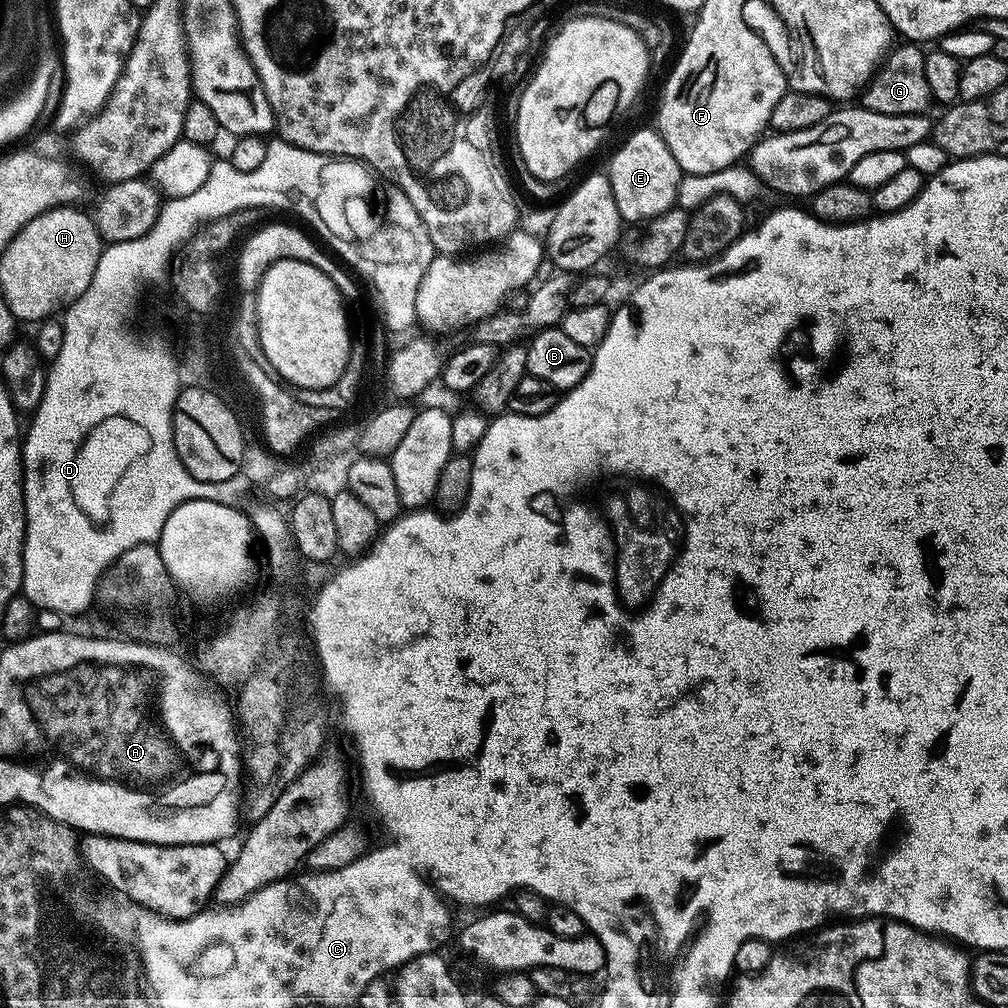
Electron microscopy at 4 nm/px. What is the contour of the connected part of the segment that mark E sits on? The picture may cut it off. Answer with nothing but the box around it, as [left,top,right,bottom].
[606,128,682,222]

